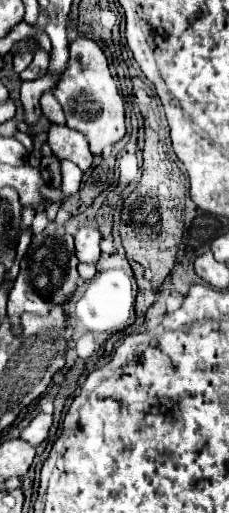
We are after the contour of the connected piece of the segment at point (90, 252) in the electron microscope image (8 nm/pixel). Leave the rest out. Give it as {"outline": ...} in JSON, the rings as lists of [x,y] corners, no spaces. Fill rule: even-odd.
{"outline":[[[82,226],[78,228],[74,240],[76,240],[76,252],[78,252],[78,260],[80,262],[88,262],[94,264],[100,258],[100,232],[96,228],[90,226]]]}

